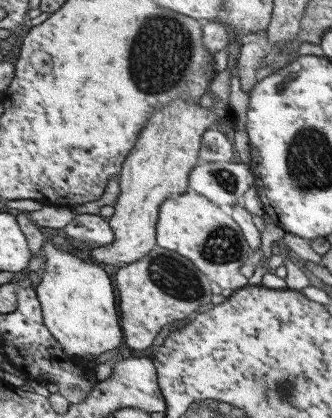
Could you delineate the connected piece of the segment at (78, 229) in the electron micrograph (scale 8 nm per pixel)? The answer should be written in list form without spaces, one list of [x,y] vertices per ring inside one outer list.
[[[78,214],[61,232],[69,237],[84,240],[92,246],[109,246],[115,244],[117,238],[110,219],[101,214]]]

